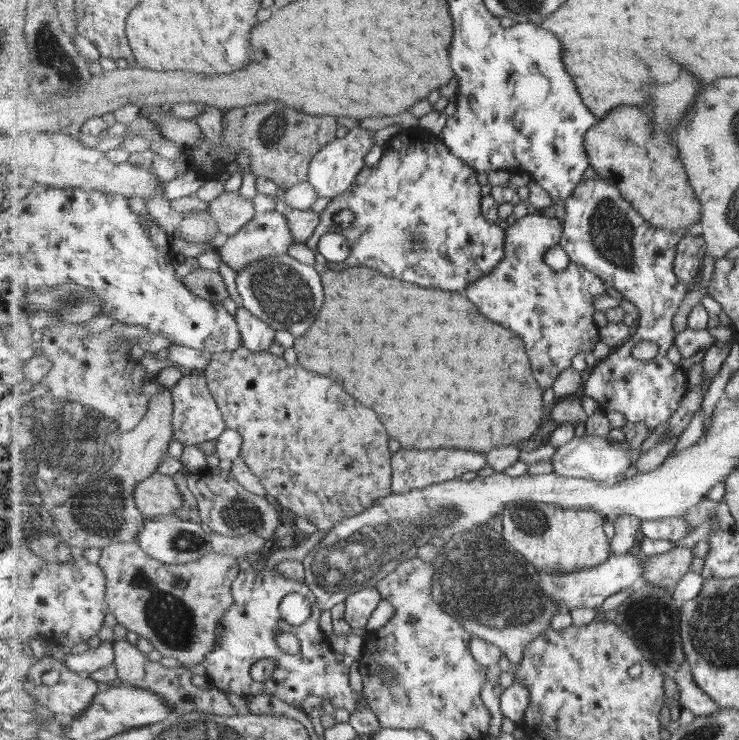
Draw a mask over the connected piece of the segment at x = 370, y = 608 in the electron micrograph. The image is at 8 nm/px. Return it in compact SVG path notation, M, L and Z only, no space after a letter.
M366 588L346 598L346 619L352 627L364 629L371 614L377 610L383 598L378 588Z

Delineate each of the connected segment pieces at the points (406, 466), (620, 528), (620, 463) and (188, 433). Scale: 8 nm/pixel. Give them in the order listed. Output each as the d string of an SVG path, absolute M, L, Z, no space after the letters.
M400 448L392 456L393 493L407 493L438 483L458 479L466 472L476 472L487 466L485 454L465 450L409 450Z
M625 513L612 517L612 523L616 526L615 538L611 540L613 555L625 555L636 551L641 537L641 519Z
M583 435L559 447L551 463L553 472L560 476L612 482L633 468L634 459L629 451L623 450L618 444L609 444L607 437Z
M193 372L181 377L172 387L174 400L173 427L176 441L183 446L191 446L219 439L227 430L225 418L213 397L207 379L201 372Z

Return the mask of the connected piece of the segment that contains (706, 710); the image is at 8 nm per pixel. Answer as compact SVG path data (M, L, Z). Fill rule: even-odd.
M679 667L674 678L680 690L679 702L683 708L688 708L696 717L709 716L719 711L717 701L698 687L691 669Z

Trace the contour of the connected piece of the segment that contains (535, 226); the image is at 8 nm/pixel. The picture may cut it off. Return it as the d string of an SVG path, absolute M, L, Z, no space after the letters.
M539 211L535 215L510 220L505 223L505 229L507 232L505 257L493 272L469 285L467 288L469 300L479 304L479 310L487 318L511 328L523 337L527 344L527 352L531 356L531 362L535 364L535 376L541 388L543 390L553 389L555 381L561 376L563 370L573 366L573 358L577 354L591 353L597 348L597 344L602 342L600 328L593 318L597 312L595 296L605 296L609 292L607 292L605 281L590 269L585 269L583 265L571 262L566 269L556 271L547 264L545 260L547 252L558 246L563 236L564 223L561 223L559 218L547 218Z

